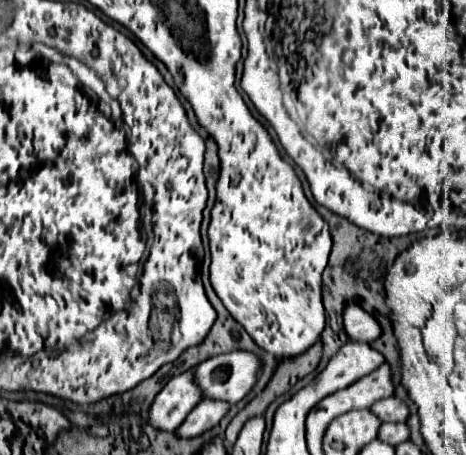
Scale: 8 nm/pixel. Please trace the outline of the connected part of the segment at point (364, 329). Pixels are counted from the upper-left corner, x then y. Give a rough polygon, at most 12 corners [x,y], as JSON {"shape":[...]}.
{"shape":[[356,303],[344,309],[344,329],[352,341],[372,343],[380,323]]}

